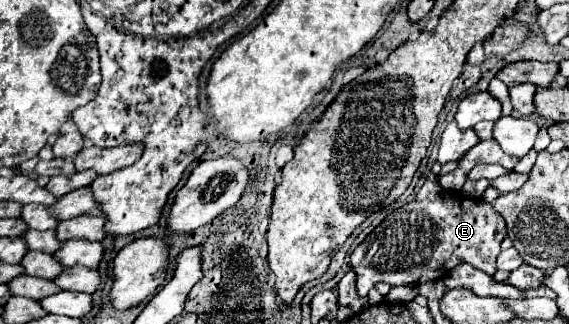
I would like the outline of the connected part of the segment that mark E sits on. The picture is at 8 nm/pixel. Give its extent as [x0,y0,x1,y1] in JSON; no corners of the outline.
[351,180,507,296]

